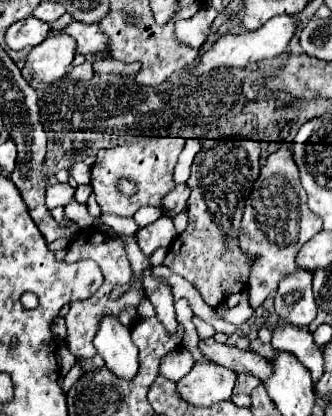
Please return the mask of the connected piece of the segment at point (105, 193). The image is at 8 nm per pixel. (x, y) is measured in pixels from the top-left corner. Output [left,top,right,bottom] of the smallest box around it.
[91,136,185,217]

